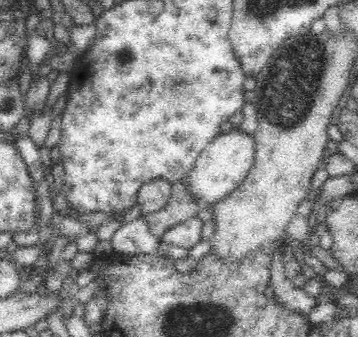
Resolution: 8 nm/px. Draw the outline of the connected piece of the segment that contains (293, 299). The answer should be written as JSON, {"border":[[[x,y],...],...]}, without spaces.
{"border":[[[280,254],[273,257],[268,285],[274,289],[273,297],[278,304],[294,310],[294,312],[300,312],[304,316],[310,313],[323,299],[323,297],[317,299],[308,297],[306,291],[295,287],[293,282],[286,279]]]}

